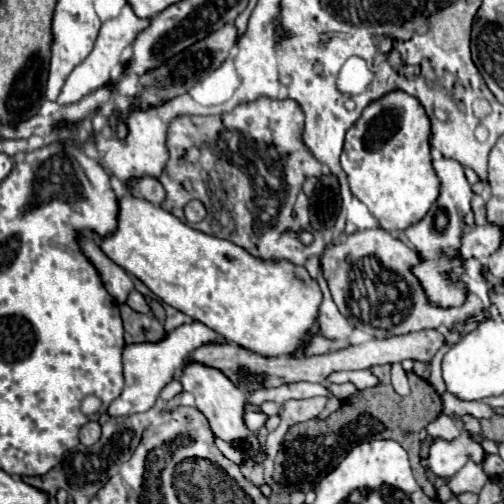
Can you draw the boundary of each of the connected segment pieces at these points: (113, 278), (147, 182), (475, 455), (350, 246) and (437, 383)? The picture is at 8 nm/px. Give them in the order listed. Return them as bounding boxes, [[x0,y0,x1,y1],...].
[[80,236,134,304],[130,178,166,206],[420,432,486,480],[320,228,486,338],[428,345,450,395]]

